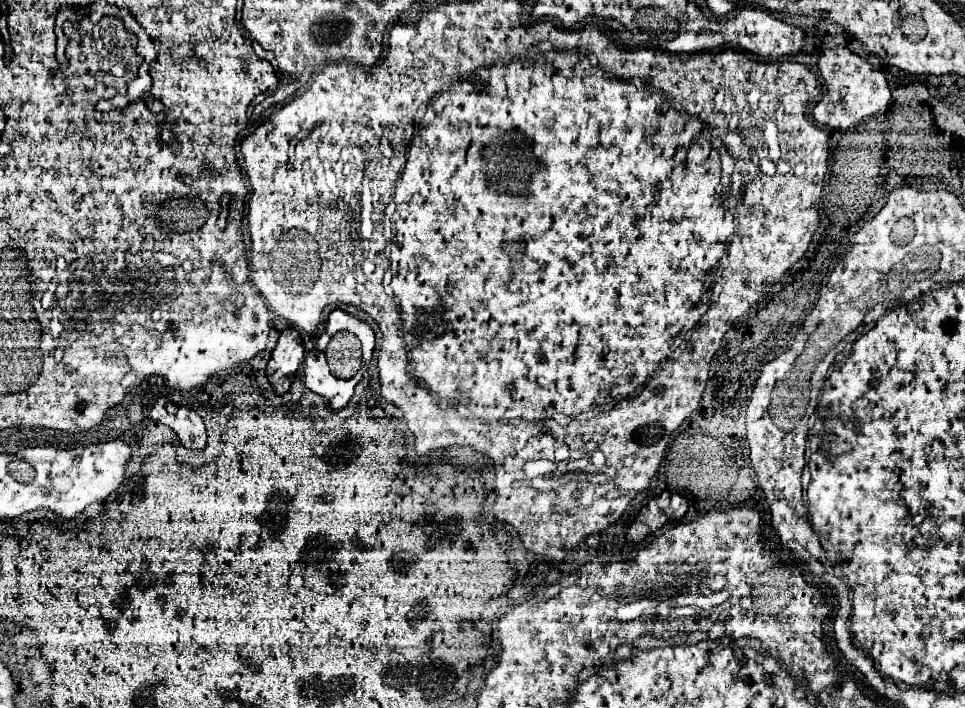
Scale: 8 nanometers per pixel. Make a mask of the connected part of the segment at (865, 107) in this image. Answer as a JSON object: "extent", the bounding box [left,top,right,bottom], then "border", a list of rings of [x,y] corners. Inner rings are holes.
{"extent":[812,48,890,130],"border":[[[826,48],[818,60],[818,68],[826,84],[824,98],[812,110],[812,118],[818,124],[830,126],[834,130],[852,130],[858,122],[888,106],[890,90],[884,74],[872,70],[864,58],[850,52],[848,48]]]}

